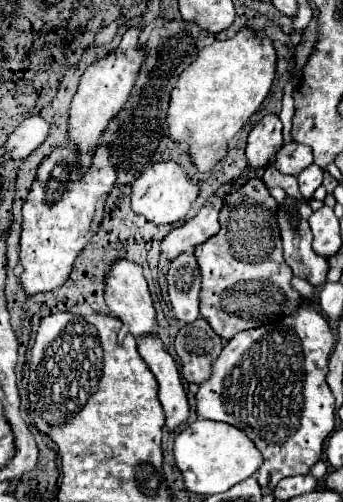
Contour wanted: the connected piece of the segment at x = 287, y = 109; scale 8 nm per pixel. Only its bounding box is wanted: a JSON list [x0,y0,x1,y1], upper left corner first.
[279,78,295,144]

